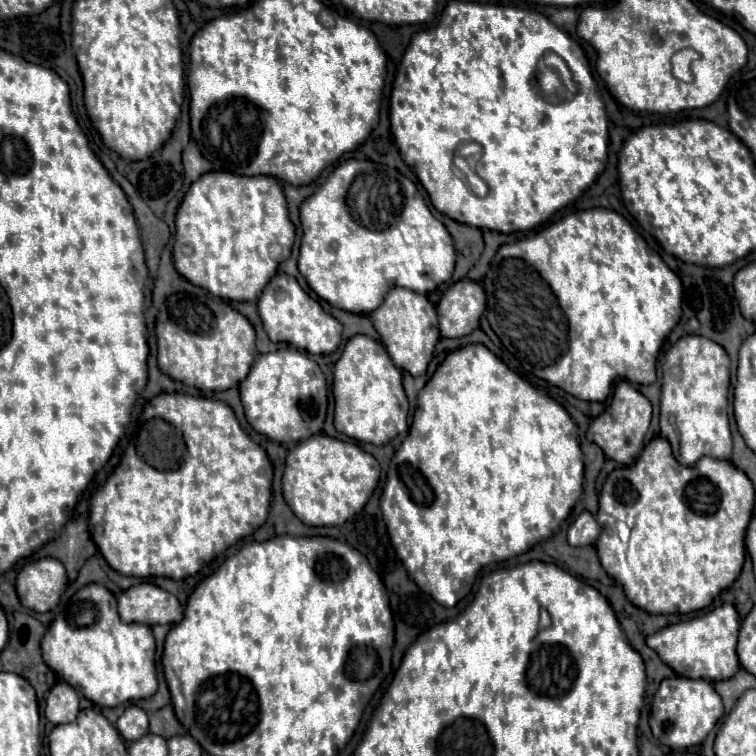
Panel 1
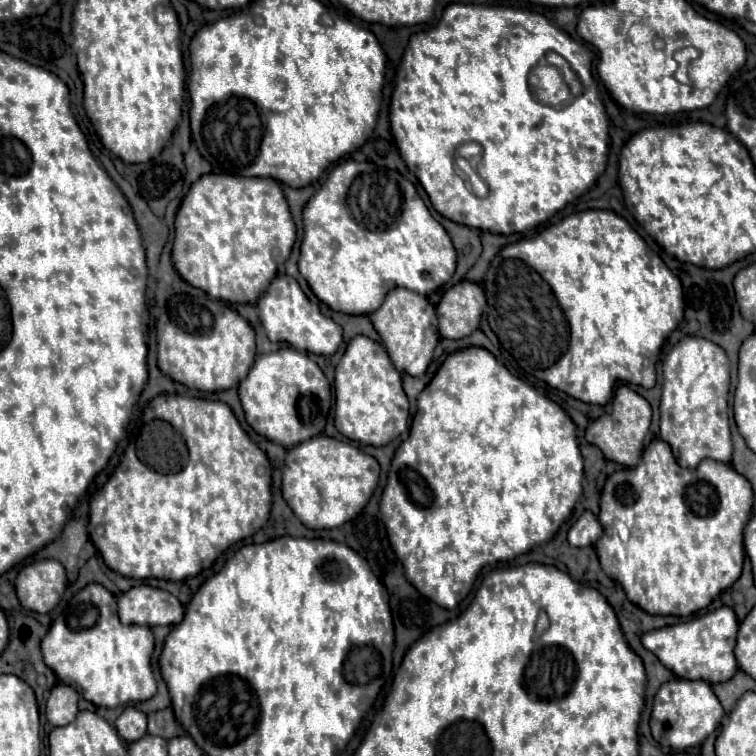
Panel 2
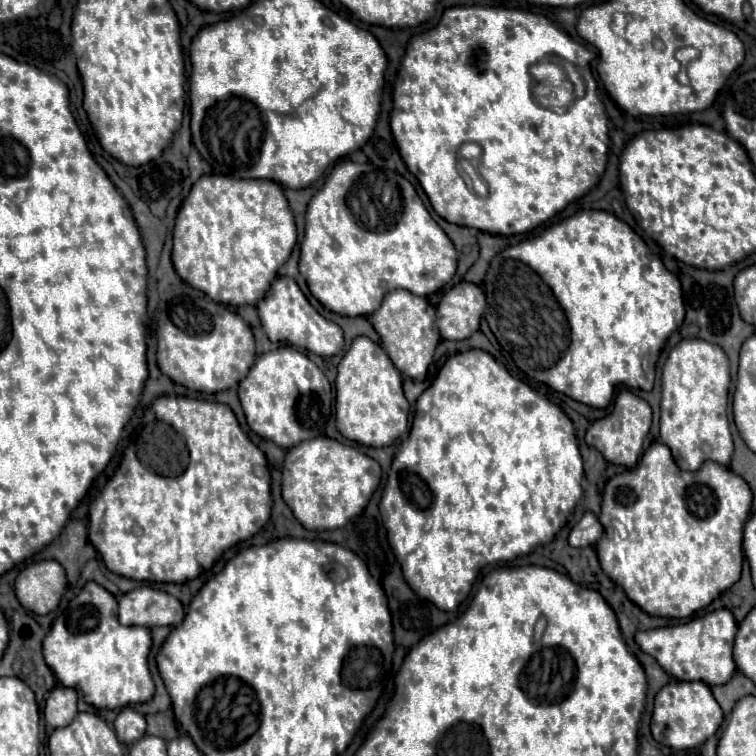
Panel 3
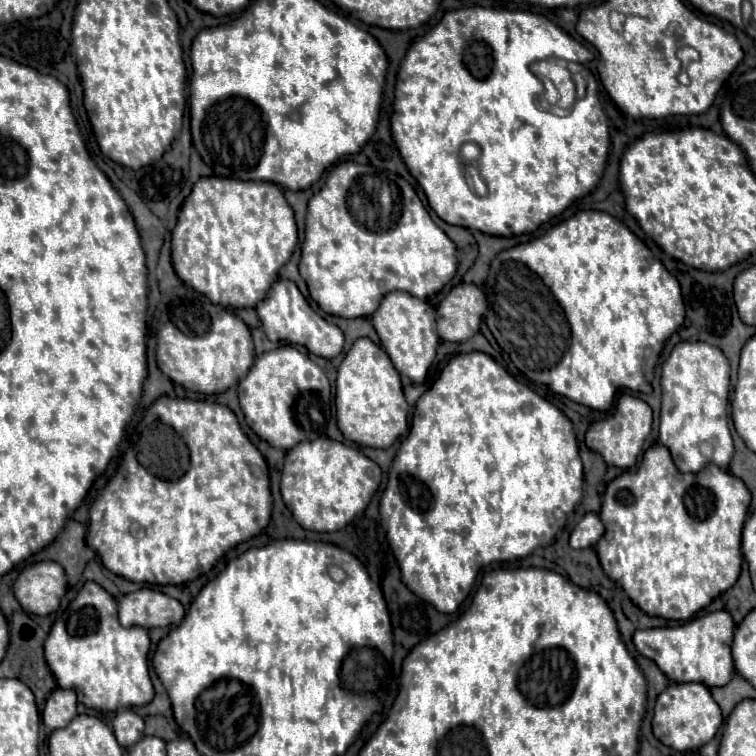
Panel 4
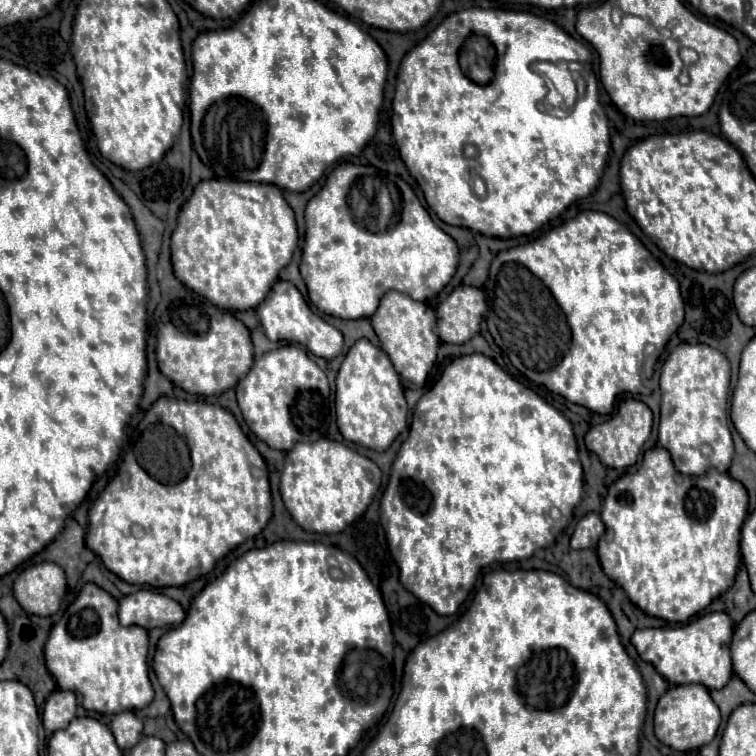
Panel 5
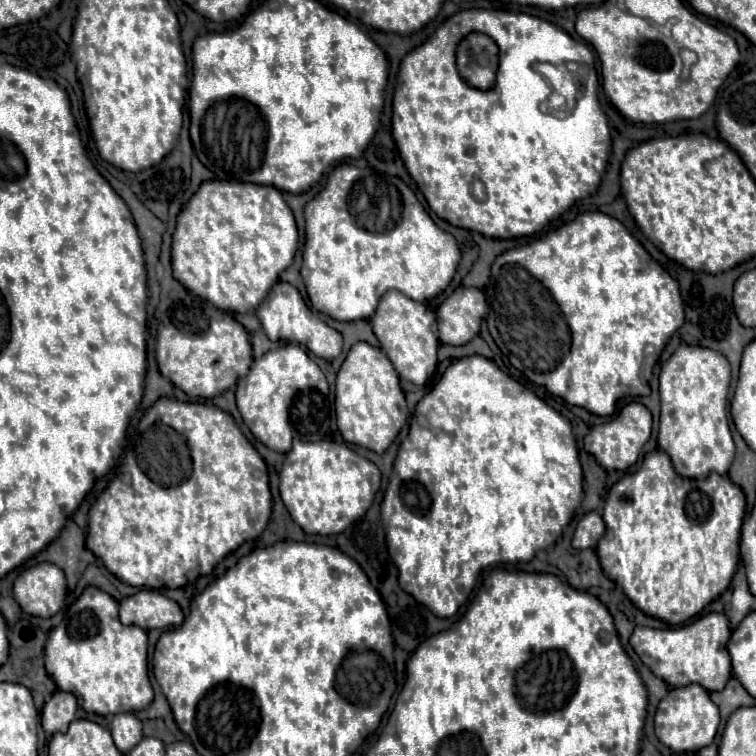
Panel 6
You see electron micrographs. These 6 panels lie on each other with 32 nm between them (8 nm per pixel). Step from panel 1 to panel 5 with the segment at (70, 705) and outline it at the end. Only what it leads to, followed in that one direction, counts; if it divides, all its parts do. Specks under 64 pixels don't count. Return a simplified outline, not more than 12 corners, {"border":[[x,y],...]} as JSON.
{"border":[[56,690],[46,700],[42,724],[66,728],[76,716],[76,694]]}

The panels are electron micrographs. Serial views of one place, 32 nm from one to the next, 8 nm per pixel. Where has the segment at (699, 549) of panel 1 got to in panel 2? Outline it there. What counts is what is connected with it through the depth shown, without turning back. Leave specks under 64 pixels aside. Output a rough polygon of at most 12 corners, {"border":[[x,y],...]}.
{"border":[[652,440],[602,488],[602,570],[688,616],[744,564],[754,492]]}

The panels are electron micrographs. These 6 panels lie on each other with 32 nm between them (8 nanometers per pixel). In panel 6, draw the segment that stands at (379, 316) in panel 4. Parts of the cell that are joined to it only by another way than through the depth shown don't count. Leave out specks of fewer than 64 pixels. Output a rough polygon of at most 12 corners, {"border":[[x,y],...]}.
{"border":[[402,292],[370,324],[400,378],[436,368],[436,314]]}

